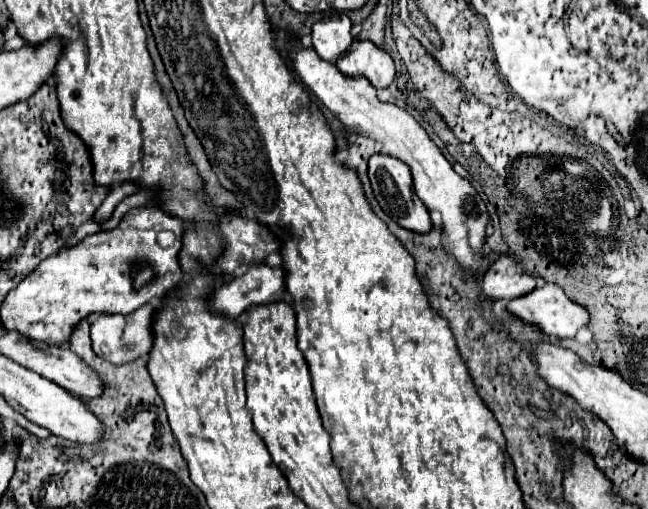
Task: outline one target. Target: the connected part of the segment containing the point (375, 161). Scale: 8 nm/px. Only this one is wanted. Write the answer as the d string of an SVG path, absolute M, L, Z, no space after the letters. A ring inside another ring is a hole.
M375 153L369 159L369 179L371 179L371 187L375 193L375 199L379 201L381 209L399 225L403 225L405 229L417 231L417 233L427 233L431 229L431 219L429 219L429 211L423 205L423 201L419 201L419 197L415 197L413 191L413 179L411 173L407 169L407 165L403 165L403 161L385 155L385 153Z

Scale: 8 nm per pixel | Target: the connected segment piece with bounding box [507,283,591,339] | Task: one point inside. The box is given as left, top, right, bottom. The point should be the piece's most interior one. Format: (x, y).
(547, 306)

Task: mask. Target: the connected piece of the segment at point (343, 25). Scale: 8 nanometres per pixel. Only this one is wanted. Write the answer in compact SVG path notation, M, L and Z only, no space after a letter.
M337 13L329 19L317 21L313 25L313 49L325 61L335 63L353 43L351 19L345 13Z

